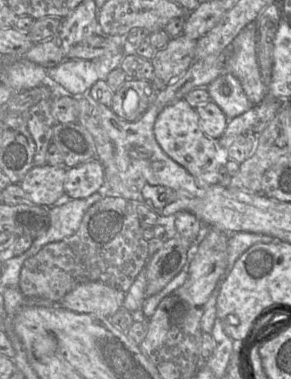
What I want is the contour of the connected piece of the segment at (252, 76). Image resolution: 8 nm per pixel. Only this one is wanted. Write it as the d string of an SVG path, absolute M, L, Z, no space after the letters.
M252 22L245 26L227 49L225 73L234 75L253 105L259 105L269 95L267 87L260 74L255 49L256 24Z

